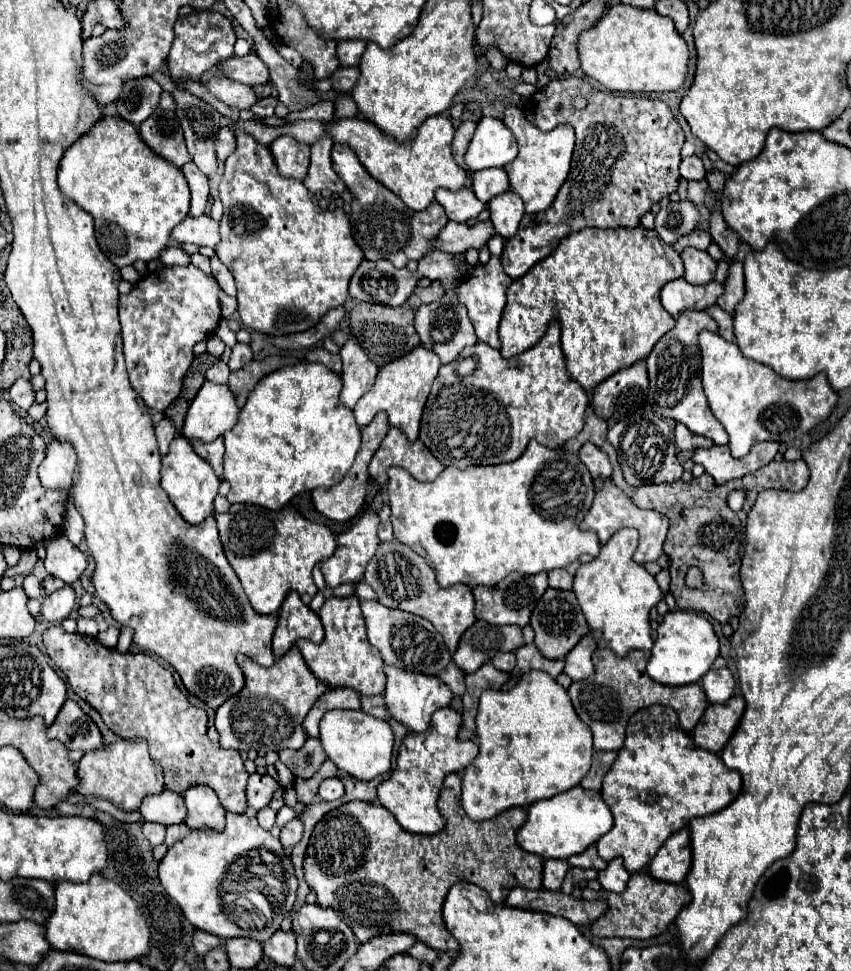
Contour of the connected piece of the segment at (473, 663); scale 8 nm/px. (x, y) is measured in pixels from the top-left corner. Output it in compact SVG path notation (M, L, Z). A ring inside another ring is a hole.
M477 620L463 634L457 652L453 654L453 662L465 672L475 672L497 652L515 652L523 644L519 626L491 626Z

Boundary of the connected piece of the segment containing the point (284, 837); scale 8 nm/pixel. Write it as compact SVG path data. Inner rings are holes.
M295 818L295 820L291 820L289 824L285 824L285 826L281 828L279 840L281 840L281 844L285 846L285 850L289 852L289 850L301 840L301 836L303 836L303 822L301 822L299 818Z

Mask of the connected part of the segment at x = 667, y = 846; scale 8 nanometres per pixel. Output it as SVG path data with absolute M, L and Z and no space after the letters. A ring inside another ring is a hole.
M683 828L667 838L649 864L649 874L663 882L685 882L691 870L691 830Z

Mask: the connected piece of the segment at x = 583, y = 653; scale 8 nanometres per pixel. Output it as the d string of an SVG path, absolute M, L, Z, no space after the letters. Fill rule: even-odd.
M587 634L583 640L565 656L565 674L571 680L585 680L595 674L595 666L591 662L593 650L597 648L595 636Z

